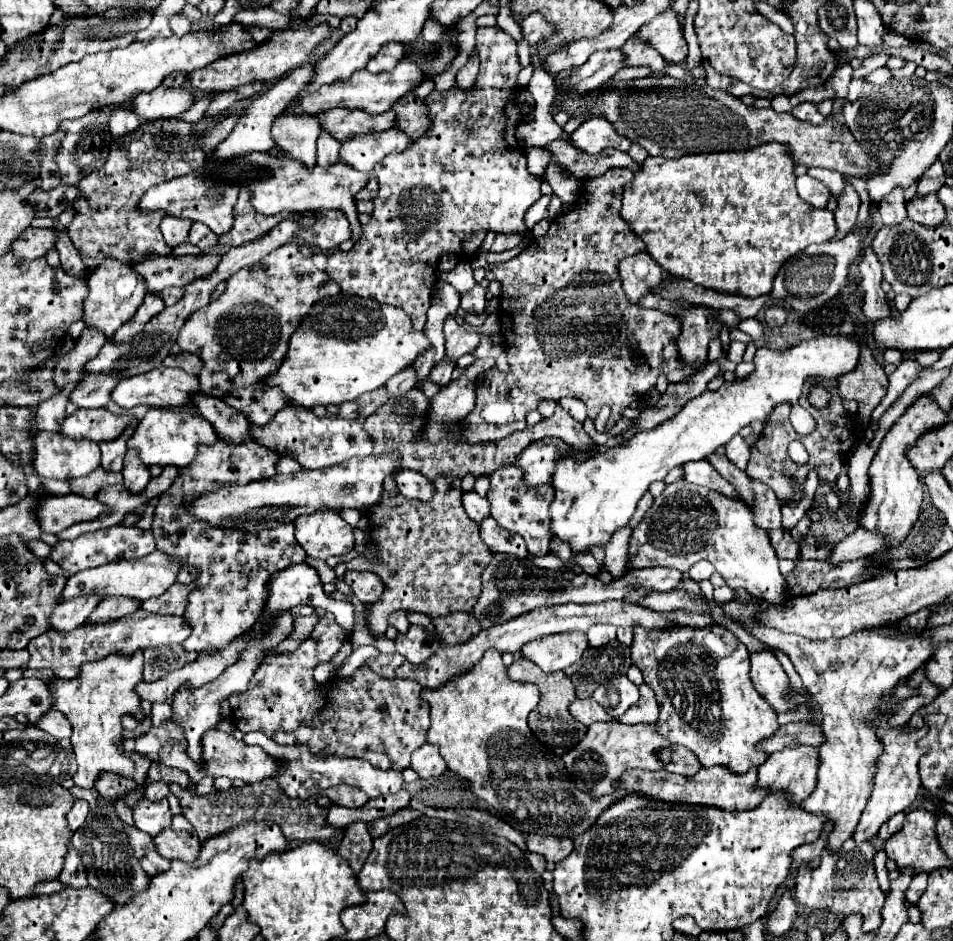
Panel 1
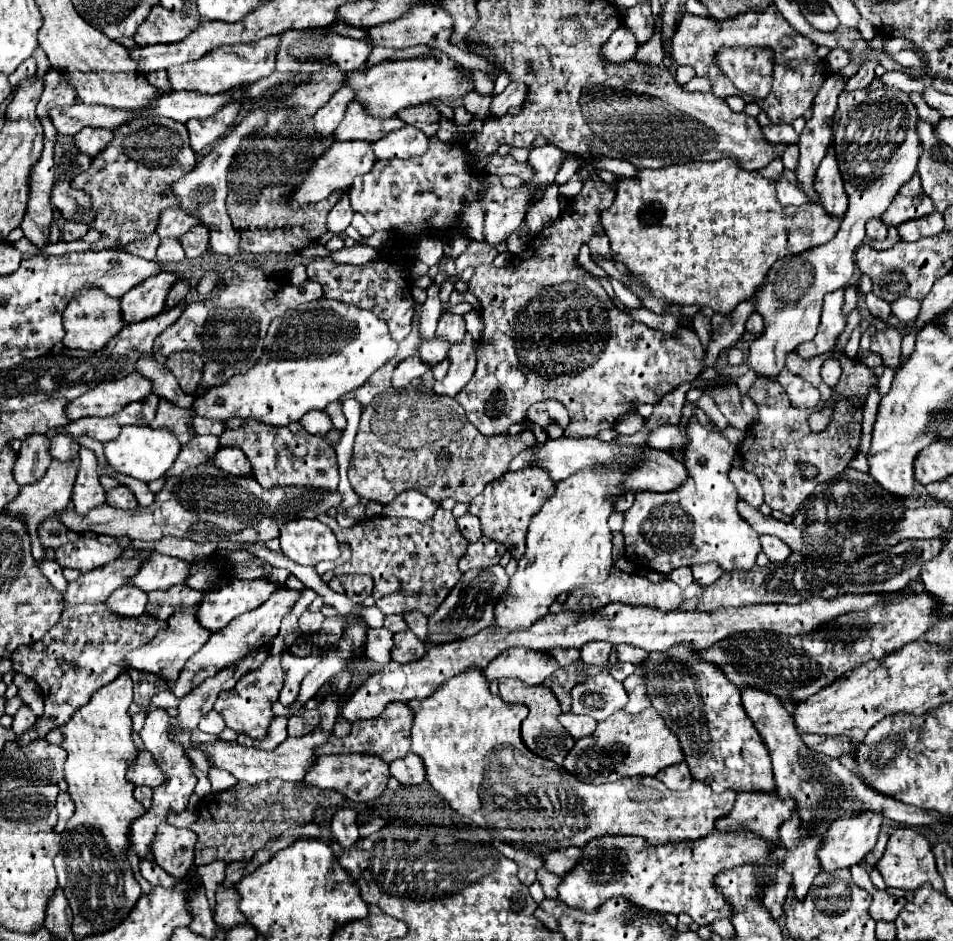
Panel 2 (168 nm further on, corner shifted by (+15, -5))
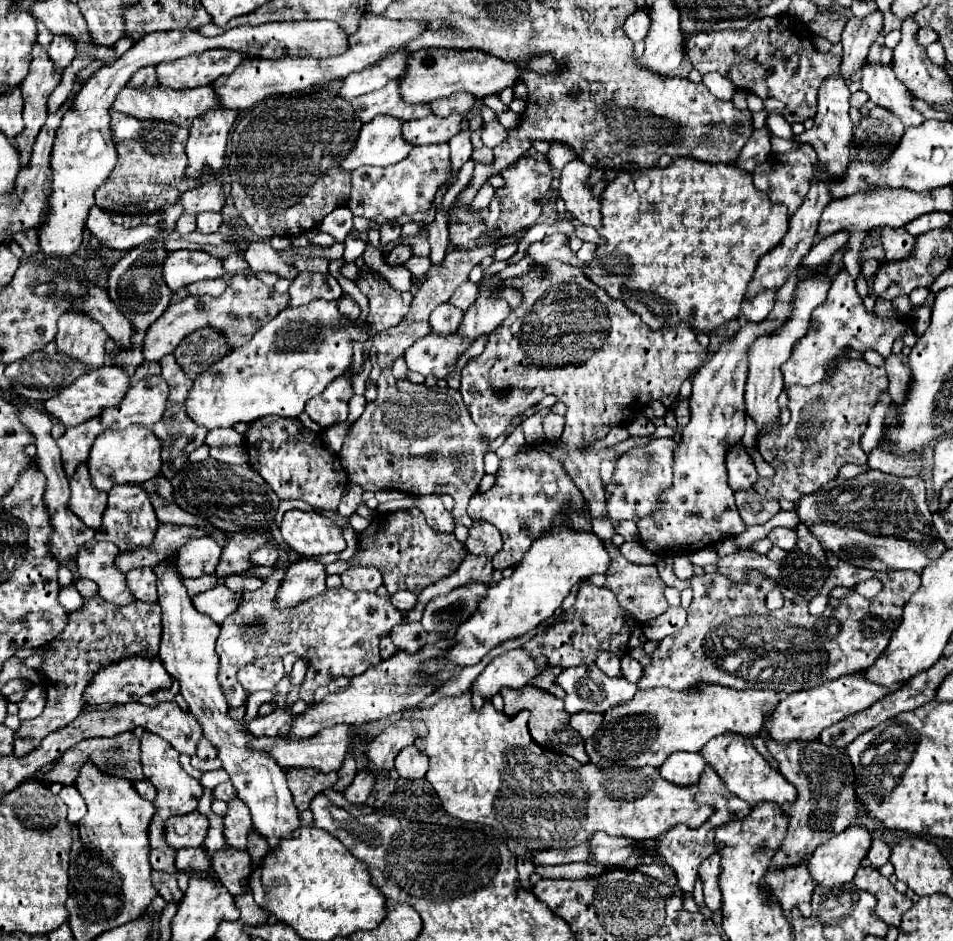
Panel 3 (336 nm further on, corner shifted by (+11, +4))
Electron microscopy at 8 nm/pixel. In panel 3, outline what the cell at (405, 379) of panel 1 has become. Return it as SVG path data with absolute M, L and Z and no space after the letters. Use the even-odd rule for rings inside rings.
M431 332L409 346L403 358L411 372L419 372L425 378L435 376L437 380L445 380L449 378L457 360L471 348L471 344L473 342L465 342L465 338L461 338L457 332L447 336Z

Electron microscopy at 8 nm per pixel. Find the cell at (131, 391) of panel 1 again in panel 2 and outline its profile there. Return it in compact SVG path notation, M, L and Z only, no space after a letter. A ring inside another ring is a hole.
M131 373L121 379L103 381L95 389L73 399L67 409L71 421L81 417L111 417L125 405L147 399L153 393L153 385L139 373Z

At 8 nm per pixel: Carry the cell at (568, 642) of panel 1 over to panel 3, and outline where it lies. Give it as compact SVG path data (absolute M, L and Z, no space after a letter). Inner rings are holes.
M523 648L507 650L505 654L493 658L471 686L471 702L475 710L481 710L481 706L485 706L485 700L491 700L505 686L527 686L545 668L545 658L531 658Z

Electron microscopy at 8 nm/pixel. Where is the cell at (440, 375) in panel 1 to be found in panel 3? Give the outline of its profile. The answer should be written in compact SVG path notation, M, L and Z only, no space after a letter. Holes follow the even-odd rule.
M445 302L431 312L431 330L443 336L453 334L461 324L461 318L463 318L463 312Z

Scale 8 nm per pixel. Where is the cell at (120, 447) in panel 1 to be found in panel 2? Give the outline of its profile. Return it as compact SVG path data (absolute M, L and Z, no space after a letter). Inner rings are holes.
M79 453L79 473L73 487L73 505L79 515L87 515L93 507L105 503L105 489L99 483L95 453Z

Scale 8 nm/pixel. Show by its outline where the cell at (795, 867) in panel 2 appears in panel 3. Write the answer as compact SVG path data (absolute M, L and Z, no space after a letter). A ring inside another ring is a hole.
M807 860L789 870L767 872L763 882L765 882L765 890L769 890L771 898L777 900L783 912L791 912L793 908L799 908L801 916L809 918L811 916L811 894L815 886L805 864Z

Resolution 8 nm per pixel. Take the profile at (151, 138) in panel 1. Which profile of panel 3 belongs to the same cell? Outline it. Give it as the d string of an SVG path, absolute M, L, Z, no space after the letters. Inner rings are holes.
M111 112L113 142L119 152L119 162L109 178L97 188L95 204L107 212L117 214L153 214L161 212L165 204L177 202L177 198L201 182L213 180L213 174L205 174L201 180L187 180L187 154L185 142L189 132L167 122L157 120L137 120L121 112Z

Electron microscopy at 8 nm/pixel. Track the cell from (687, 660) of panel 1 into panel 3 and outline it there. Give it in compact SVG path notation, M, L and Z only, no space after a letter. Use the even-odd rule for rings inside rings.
M739 734L717 736L707 742L705 748L701 750L701 754L707 760L707 764L711 764L715 768L715 772L721 776L725 786L735 796L749 802L751 808L755 808L761 802L773 802L777 806L781 806L785 802L793 804L797 798L795 786L791 786L779 772L775 772L769 766L769 762L753 748L753 744L747 736L739 736Z

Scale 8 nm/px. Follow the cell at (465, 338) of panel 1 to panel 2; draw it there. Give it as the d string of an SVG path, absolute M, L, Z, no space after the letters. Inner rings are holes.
M445 313L437 325L437 339L447 341L449 345L457 345L465 341L465 321L461 315Z

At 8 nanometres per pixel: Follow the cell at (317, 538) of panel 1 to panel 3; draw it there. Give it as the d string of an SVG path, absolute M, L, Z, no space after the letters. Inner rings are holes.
M291 510L281 522L281 536L301 556L343 552L343 530L323 514Z

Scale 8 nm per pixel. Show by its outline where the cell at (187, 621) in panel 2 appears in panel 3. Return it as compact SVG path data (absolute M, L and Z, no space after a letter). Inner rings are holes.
M133 656L121 662L115 662L107 668L103 668L93 682L89 684L89 690L85 690L85 708L101 706L101 704L127 704L137 702L145 694L153 694L157 690L167 690L171 686L171 676L161 666L161 660L147 660L141 656Z

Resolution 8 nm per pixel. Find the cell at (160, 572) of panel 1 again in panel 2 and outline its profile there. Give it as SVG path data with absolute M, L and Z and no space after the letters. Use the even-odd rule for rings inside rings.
M153 551L153 555L149 555L149 559L141 565L141 571L137 571L127 585L145 593L153 589L169 589L171 585L183 583L189 577L189 567L191 565L187 561Z

